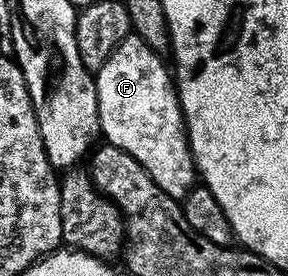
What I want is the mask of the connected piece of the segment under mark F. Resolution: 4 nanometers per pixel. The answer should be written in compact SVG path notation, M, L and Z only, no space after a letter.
M130 33L118 43L101 69L94 72L99 98L101 135L110 146L120 147L137 160L153 181L176 201L190 193L197 183L195 158L187 144L183 110L179 107L172 72L163 64L164 56L149 49L141 37Z

